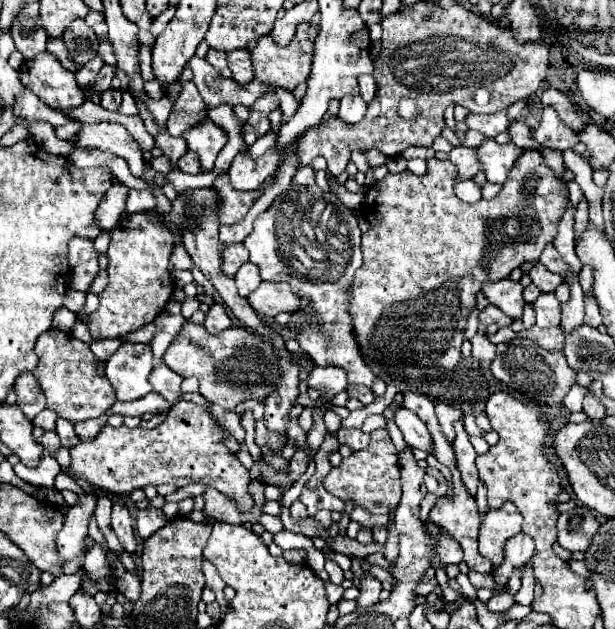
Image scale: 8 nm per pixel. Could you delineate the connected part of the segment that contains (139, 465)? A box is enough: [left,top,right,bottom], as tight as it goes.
[61,401,255,513]

